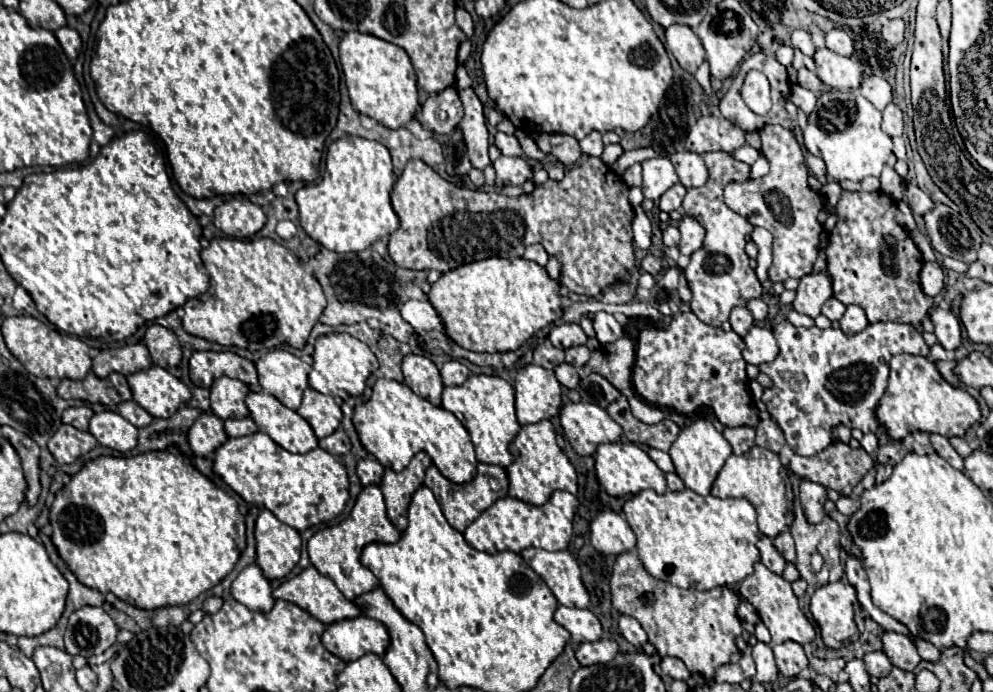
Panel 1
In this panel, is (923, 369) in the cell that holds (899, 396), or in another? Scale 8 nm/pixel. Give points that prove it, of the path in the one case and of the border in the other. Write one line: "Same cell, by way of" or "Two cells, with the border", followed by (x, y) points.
Same cell, by way of (916, 402)

